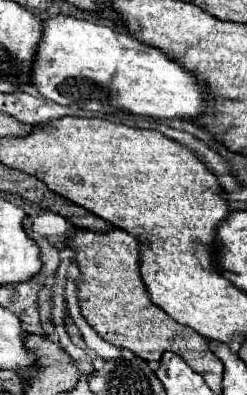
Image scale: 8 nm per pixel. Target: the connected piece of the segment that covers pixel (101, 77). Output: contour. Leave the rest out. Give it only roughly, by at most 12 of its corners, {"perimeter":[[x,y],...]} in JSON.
{"perimeter":[[72,16],[42,22],[30,84],[84,110],[206,110],[162,50]]}

